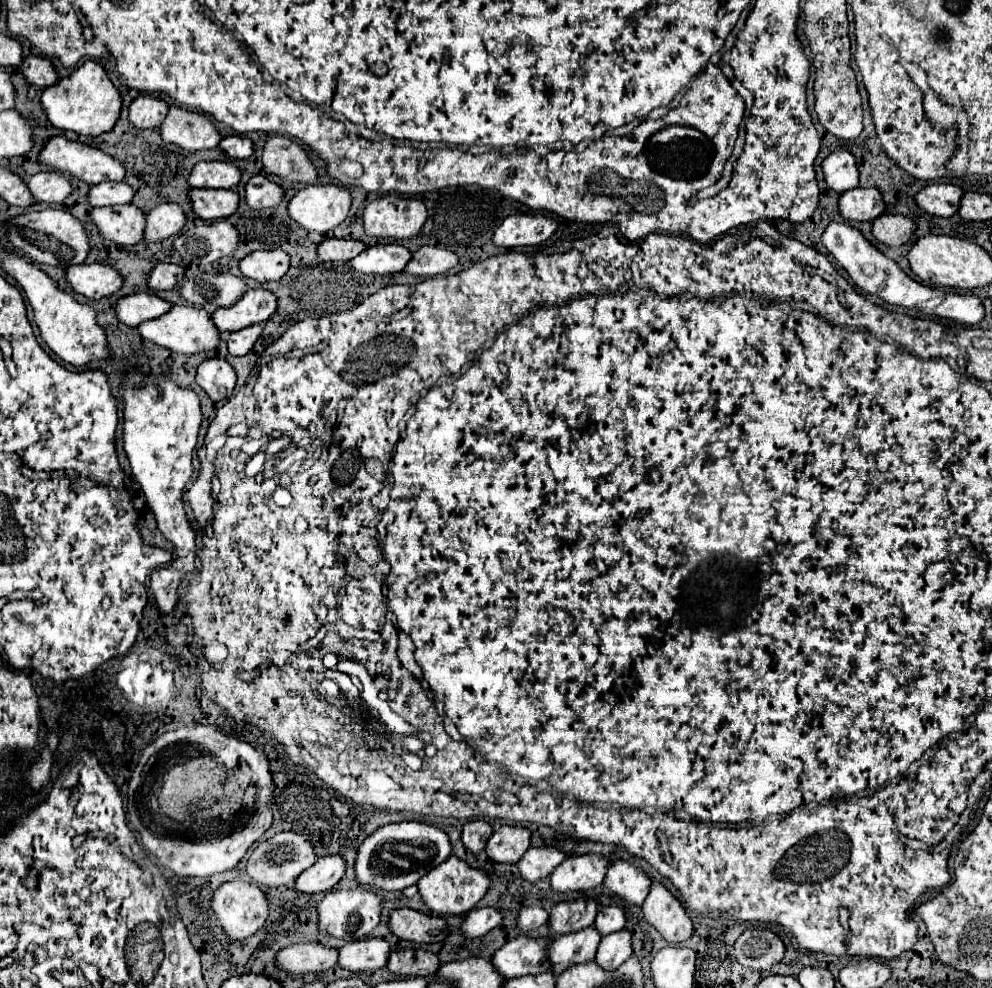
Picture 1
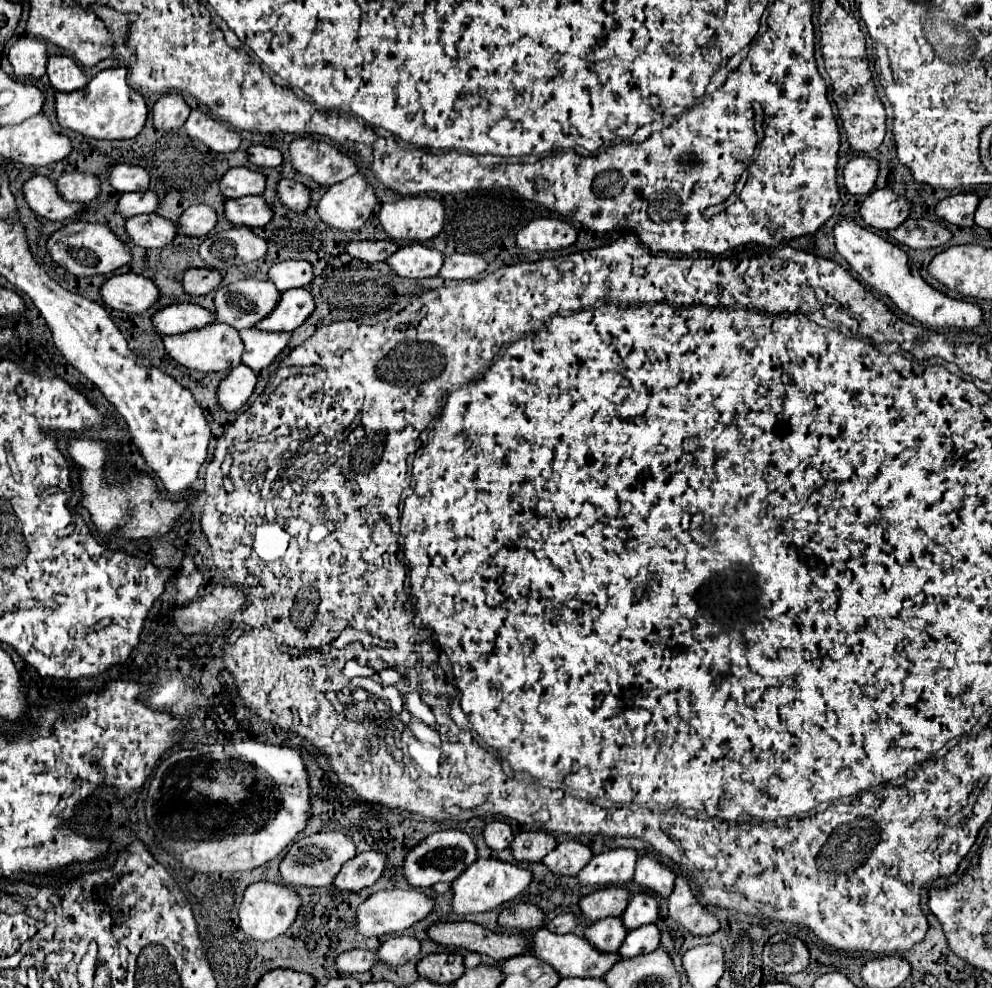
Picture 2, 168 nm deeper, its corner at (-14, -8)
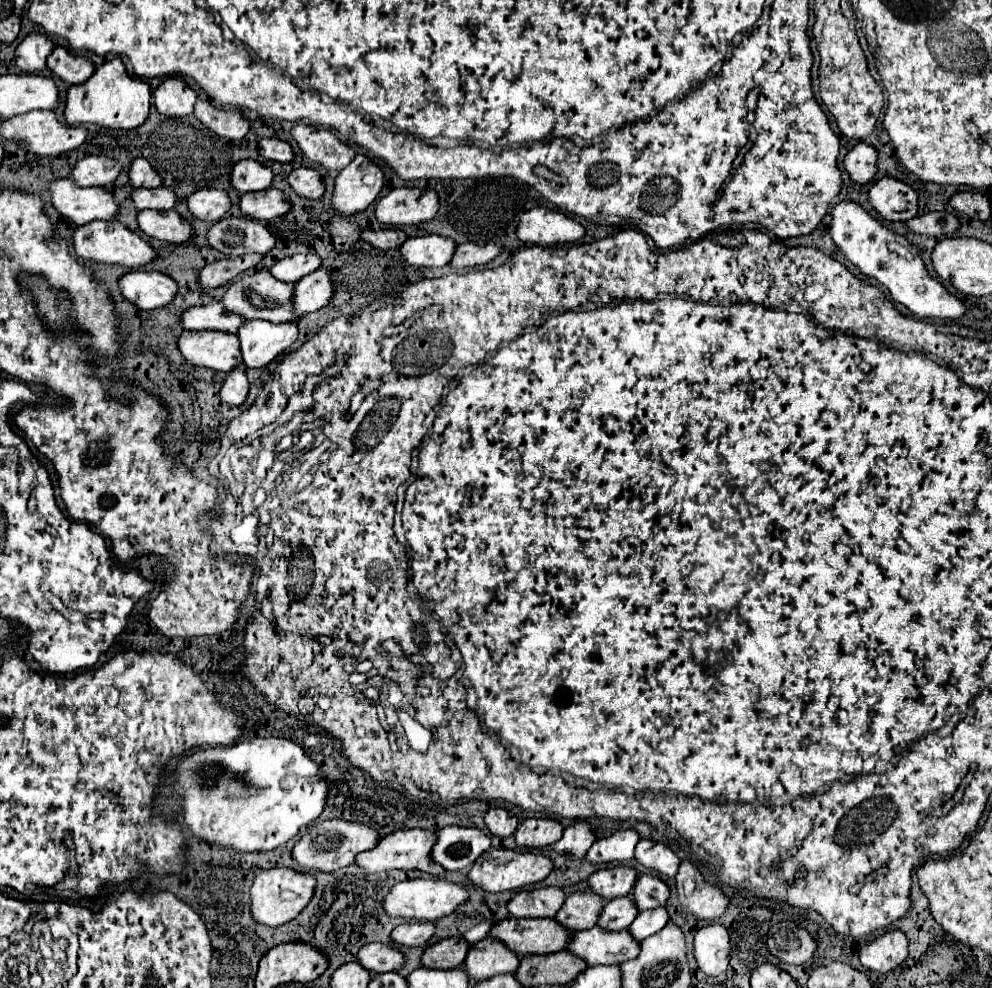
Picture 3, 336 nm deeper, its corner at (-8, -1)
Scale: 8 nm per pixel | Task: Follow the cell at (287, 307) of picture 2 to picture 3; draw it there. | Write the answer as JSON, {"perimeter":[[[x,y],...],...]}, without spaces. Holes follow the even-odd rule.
{"perimeter":[[[316,270],[308,276],[304,276],[296,284],[296,294],[294,294],[294,310],[304,316],[308,312],[316,312],[330,304],[334,296],[334,284],[332,278],[326,270]]]}

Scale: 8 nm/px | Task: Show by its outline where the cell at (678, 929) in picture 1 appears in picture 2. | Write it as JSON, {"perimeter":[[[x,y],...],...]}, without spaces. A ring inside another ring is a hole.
{"perimeter":[[[677,876],[674,891],[668,897],[668,915],[692,935],[712,935],[720,929],[718,919],[694,899],[682,876]]]}

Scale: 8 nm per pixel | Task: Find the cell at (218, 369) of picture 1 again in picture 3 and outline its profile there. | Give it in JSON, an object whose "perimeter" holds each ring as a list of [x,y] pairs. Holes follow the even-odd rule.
{"perimeter":[[[238,366],[232,372],[228,372],[228,378],[224,380],[224,386],[220,392],[222,402],[226,402],[230,406],[244,404],[244,400],[248,396],[248,380],[246,380],[244,370],[246,370],[244,366]]]}

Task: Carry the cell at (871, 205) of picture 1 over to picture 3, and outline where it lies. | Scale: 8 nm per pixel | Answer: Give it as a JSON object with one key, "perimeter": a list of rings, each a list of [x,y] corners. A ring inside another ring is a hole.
{"perimeter":[[[892,176],[880,178],[868,192],[870,204],[886,220],[910,220],[918,214],[918,192]]]}

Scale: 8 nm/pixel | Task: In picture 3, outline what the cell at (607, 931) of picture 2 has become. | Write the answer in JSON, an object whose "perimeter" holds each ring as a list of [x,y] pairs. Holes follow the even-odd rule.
{"perimeter":[[[622,896],[604,906],[598,926],[604,930],[626,930],[636,916],[638,908],[634,908],[634,900],[630,900],[630,896]]]}

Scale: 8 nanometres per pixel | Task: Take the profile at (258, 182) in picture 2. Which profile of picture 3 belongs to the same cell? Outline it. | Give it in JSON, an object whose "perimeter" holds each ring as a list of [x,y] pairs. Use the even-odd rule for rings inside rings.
{"perimeter":[[[242,160],[232,170],[232,186],[238,192],[258,192],[270,188],[274,172],[258,160]]]}

